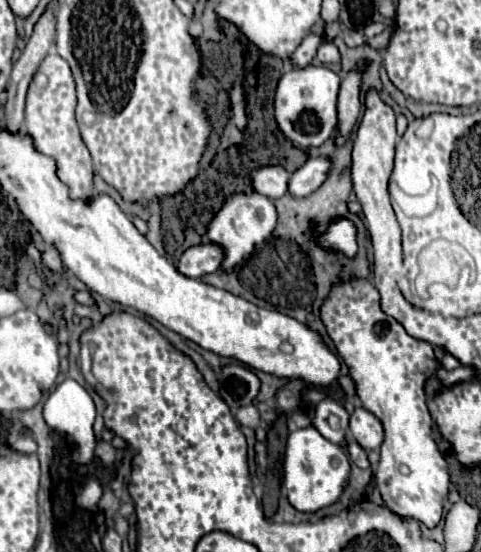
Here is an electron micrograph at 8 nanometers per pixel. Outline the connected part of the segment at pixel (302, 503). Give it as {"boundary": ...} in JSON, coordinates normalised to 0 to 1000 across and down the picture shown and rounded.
{"boundary":[[[638,772],[601,786],[588,851],[601,909],[626,928],[655,928],[709,899],[726,866],[726,830],[709,808],[672,793],[655,772]]]}

